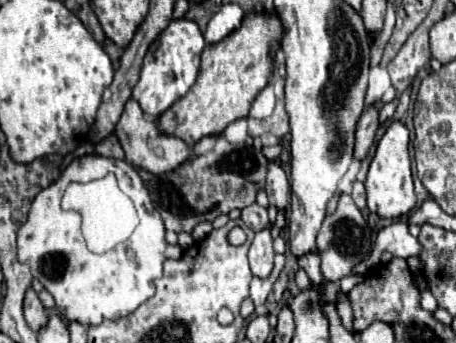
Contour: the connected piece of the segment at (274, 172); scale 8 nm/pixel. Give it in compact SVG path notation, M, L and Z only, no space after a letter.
M277 162L267 164L267 182L265 182L265 192L269 196L269 202L275 208L287 208L291 200L289 192L289 180L283 168Z

